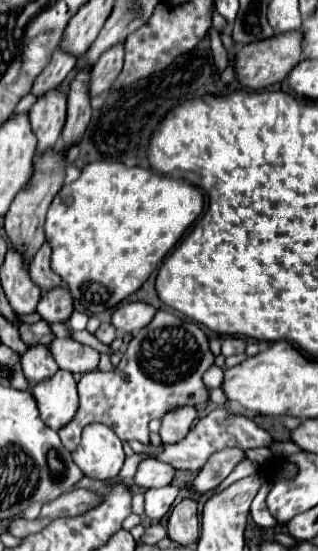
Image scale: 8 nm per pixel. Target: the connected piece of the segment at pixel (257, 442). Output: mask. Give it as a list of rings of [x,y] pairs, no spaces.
[[[214,409],[194,425],[194,429],[186,435],[186,439],[182,439],[180,443],[174,443],[174,445],[164,445],[164,451],[158,453],[154,459],[170,463],[176,469],[194,469],[196,471],[196,469],[202,469],[206,459],[216,451],[222,451],[228,447],[238,447],[244,451],[252,449],[252,447],[268,447],[270,441],[272,441],[272,437],[262,427],[258,427],[252,419],[248,419],[244,415],[228,413],[226,409]]]

